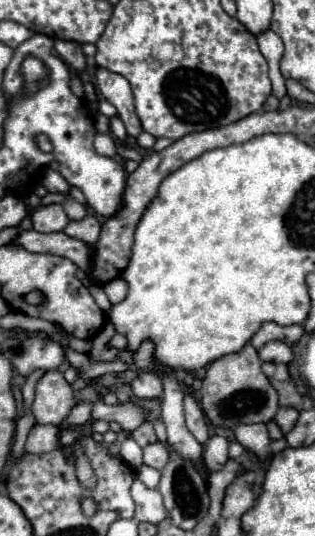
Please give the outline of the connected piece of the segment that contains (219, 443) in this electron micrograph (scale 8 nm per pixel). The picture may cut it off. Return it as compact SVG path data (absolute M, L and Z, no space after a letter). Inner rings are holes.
M214 435L210 437L208 445L204 447L204 465L206 469L210 471L220 471L226 463L228 463L228 439L226 437L220 437L220 435Z

